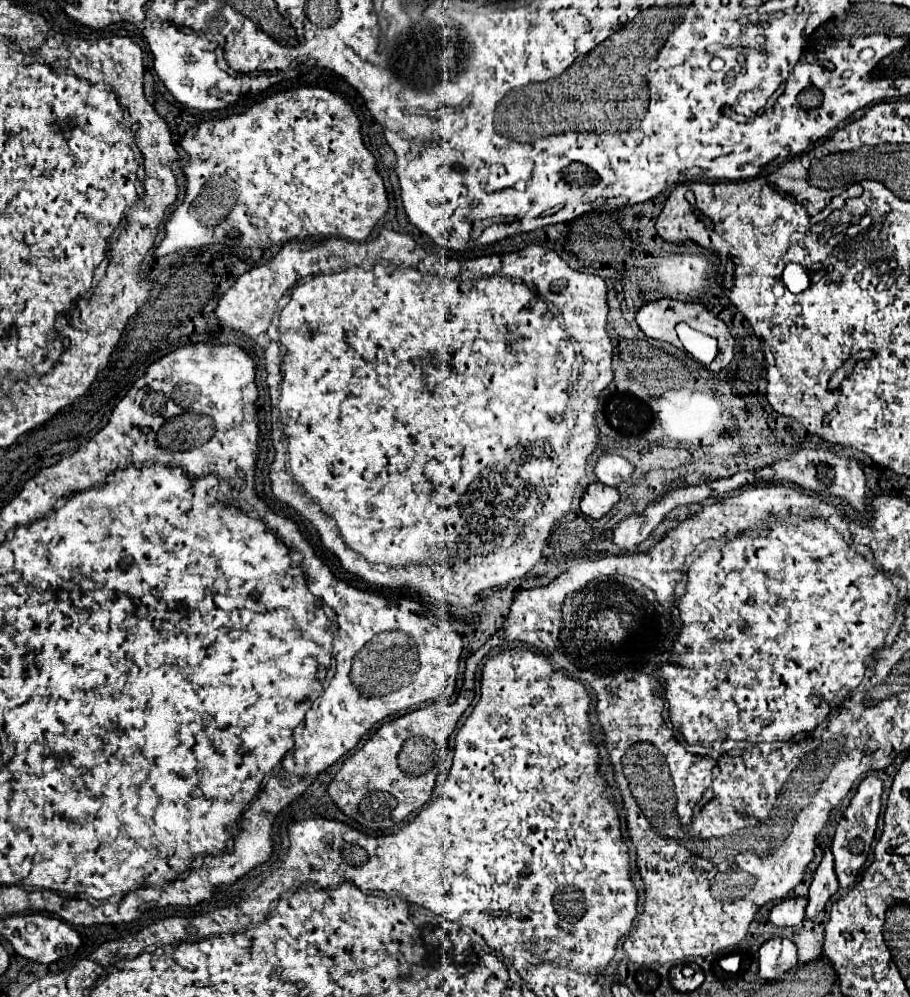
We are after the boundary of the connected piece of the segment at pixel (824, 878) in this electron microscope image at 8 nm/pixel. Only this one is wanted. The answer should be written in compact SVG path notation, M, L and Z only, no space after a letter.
M825 849L825 857L821 861L821 865L817 867L811 887L809 887L809 905L805 909L805 917L815 917L819 911L823 911L823 907L827 905L827 901L839 891L839 881L833 869L833 855L829 849Z

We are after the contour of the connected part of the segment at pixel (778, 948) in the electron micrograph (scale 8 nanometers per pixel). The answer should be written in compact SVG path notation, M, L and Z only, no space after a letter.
M769 939L759 949L759 977L773 981L797 969L797 947L789 939Z

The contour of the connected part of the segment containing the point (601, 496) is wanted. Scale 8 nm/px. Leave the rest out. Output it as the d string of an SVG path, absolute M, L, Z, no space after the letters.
M591 483L581 499L581 511L587 517L593 519L601 519L605 513L609 513L609 509L619 501L619 491L615 487L609 485L601 485L601 483Z

